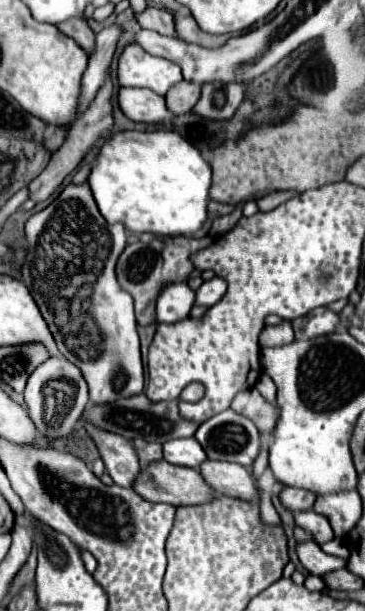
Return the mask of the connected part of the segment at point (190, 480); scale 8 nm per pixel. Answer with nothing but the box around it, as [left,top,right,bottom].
[133,460,215,506]

